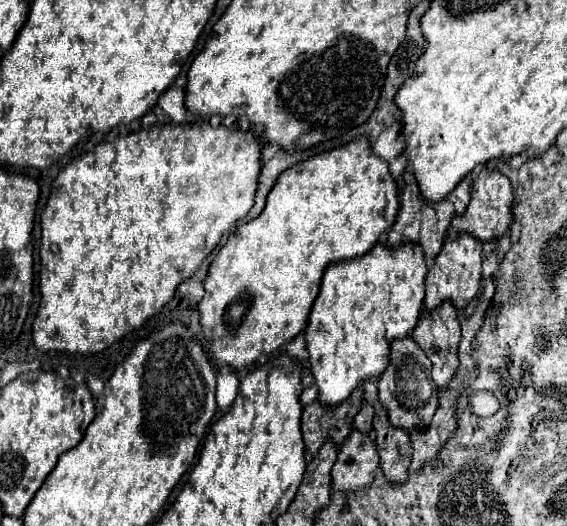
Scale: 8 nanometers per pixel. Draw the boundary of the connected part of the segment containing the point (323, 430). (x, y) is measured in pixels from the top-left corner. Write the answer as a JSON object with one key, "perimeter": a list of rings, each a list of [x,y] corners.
{"perimeter":[[[360,384],[344,402],[336,406],[324,406],[320,400],[314,400],[304,406],[302,414],[302,434],[306,450],[314,456],[320,448],[320,436],[328,436],[338,446],[344,442],[352,430],[352,420],[362,406],[364,386]]]}

